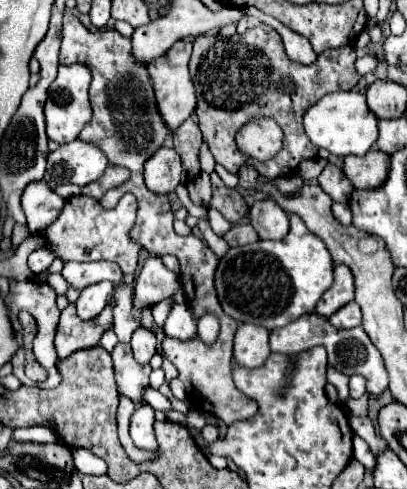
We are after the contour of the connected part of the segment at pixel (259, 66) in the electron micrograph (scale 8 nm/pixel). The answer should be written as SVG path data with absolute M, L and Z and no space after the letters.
M258 24L248 28L244 34L234 34L230 38L204 34L194 40L194 52L190 58L190 74L196 88L196 116L202 130L204 142L208 144L214 160L222 164L228 172L236 170L246 162L246 156L238 150L232 134L220 134L220 118L272 118L280 124L284 132L284 148L268 162L252 160L256 170L268 178L280 178L296 172L298 164L308 158L316 158L318 148L308 142L304 134L302 116L328 92L352 90L360 74L354 68L356 52L352 46L326 50L310 66L302 66L290 60L284 52L280 34L266 26Z

